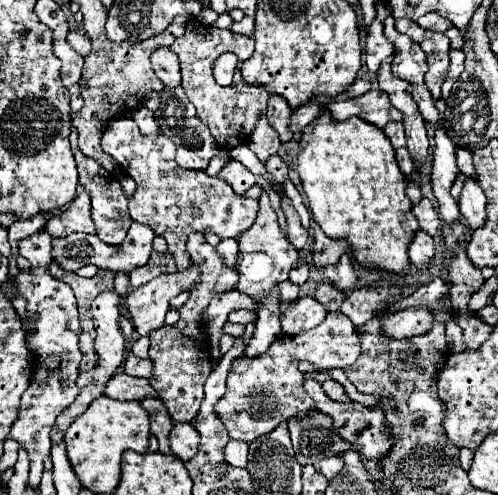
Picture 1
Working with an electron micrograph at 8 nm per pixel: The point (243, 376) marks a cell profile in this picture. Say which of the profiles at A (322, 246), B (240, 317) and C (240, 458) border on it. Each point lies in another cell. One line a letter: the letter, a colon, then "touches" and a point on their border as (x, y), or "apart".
A: apart
B: apart
C: touches (240, 440)

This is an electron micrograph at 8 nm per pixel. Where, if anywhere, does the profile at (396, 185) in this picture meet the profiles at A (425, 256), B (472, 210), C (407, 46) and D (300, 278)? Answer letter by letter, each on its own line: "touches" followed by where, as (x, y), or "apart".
A: touches (409, 245)
B: apart
C: apart
D: apart

